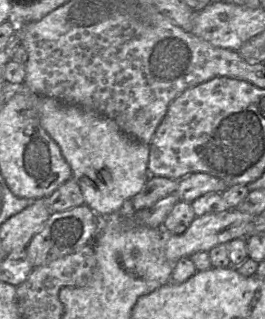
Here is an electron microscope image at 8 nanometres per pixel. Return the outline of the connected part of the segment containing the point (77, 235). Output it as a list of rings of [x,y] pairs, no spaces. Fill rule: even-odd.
[[[81,205],[66,211],[53,213],[44,226],[27,245],[28,259],[34,268],[75,253],[83,246],[90,244],[98,230],[98,216],[87,205]]]

